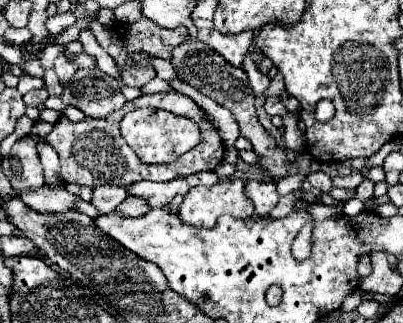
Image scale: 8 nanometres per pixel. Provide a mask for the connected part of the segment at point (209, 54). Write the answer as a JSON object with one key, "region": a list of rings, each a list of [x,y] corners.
{"region":[[[186,37],[186,41],[174,49],[172,65],[180,81],[196,87],[200,93],[212,97],[216,103],[232,111],[232,115],[236,117],[240,125],[240,135],[246,137],[254,145],[254,151],[264,157],[262,165],[266,165],[270,175],[286,175],[286,153],[278,149],[278,143],[260,125],[256,117],[256,107],[254,107],[254,93],[252,93],[252,87],[250,87],[250,81],[244,69],[232,67],[222,55],[214,53],[210,45],[202,45],[202,41],[198,41],[196,37]]]}

